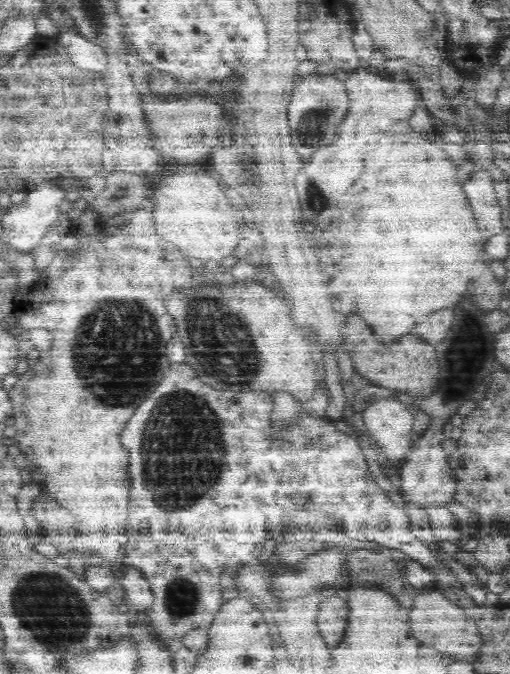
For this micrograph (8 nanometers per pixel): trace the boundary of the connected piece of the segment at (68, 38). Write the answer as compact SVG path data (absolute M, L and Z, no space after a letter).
M66 29L56 37L56 40L66 48L74 64L81 68L101 73L107 69L108 54L100 44Z

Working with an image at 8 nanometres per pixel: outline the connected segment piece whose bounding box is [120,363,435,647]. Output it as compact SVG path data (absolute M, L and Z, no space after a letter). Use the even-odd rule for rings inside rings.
M178 363L172 364L170 370L164 374L164 378L160 380L160 384L152 390L152 394L134 410L134 414L126 420L122 432L120 432L120 440L124 446L130 448L130 482L132 482L132 508L130 508L130 518L128 518L128 533L129 540L128 545L125 546L122 556L122 563L128 568L134 568L140 570L145 578L148 578L148 583L151 586L154 593L154 602L146 609L142 614L143 624L149 628L151 636L160 645L160 647L166 647L169 643L182 641L186 632L194 630L194 627L208 628L212 616L216 614L216 611L222 606L222 587L220 587L220 580L224 570L228 566L233 566L241 563L253 563L256 558L260 556L262 552L262 544L265 544L264 540L268 538L266 534L266 522L276 522L280 520L280 514L296 504L304 504L306 498L312 498L312 504L324 508L324 510L332 510L336 512L336 516L344 522L344 528L346 528L346 536L352 536L354 540L358 541L371 541L379 546L387 548L397 548L403 551L406 555L410 555L414 560L418 560L424 565L430 565L433 567L435 561L433 553L424 546L422 542L419 542L411 533L409 526L409 518L407 514L402 513L396 504L392 502L392 498L378 486L378 482L374 480L372 472L370 472L370 466L366 464L366 456L358 444L358 440L354 440L352 436L344 434L340 430L337 430L328 419L319 418L318 416L303 416L297 420L298 424L294 425L294 428L288 428L284 430L290 430L290 432L284 432L284 434L274 434L274 428L270 428L270 411L273 407L273 402L270 402L270 398L262 392L220 392L220 390L214 390L212 394L212 386L202 382L202 378L196 374L196 370L192 370L190 366L186 364ZM318 432L324 432L324 440L322 444L316 448L316 452L302 452L302 442L306 442L310 436L316 436Z

